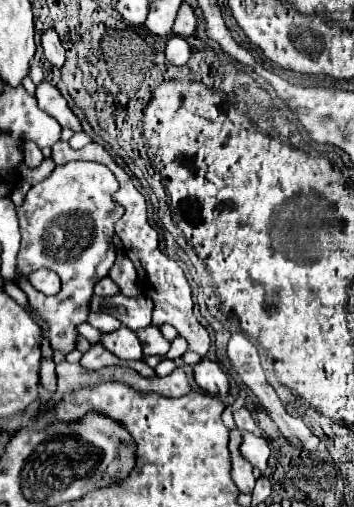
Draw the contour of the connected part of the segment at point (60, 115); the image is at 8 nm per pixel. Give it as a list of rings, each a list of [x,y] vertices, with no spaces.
[[[43,81],[41,85],[37,85],[35,99],[37,99],[39,109],[57,119],[62,128],[70,128],[75,132],[82,131],[79,119],[71,111],[63,95],[57,91],[57,87]]]

